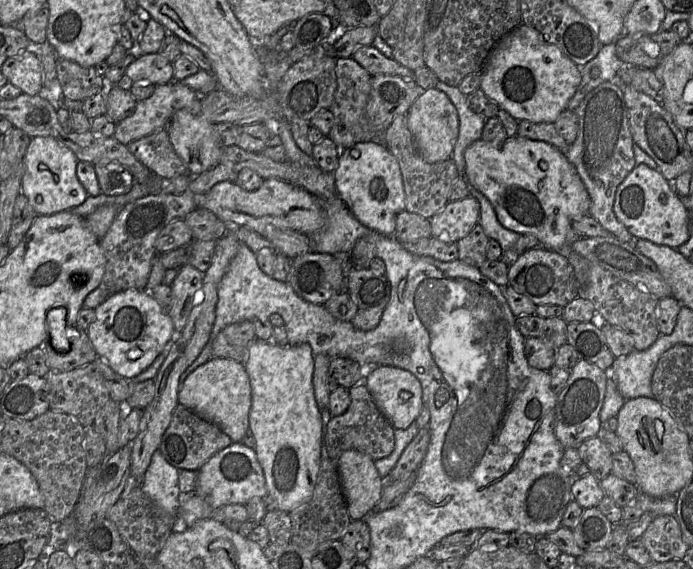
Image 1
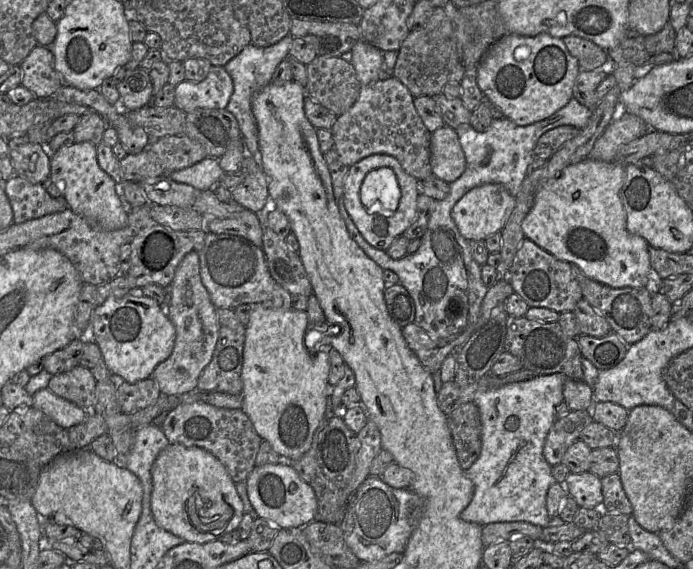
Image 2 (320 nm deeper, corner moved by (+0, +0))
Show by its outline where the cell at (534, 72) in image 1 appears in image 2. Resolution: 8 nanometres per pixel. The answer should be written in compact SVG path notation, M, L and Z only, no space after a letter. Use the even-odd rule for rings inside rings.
M545 33L534 37L506 34L487 50L475 72L484 97L498 106L506 118L519 126L527 126L550 117L570 101L580 67L562 39Z

